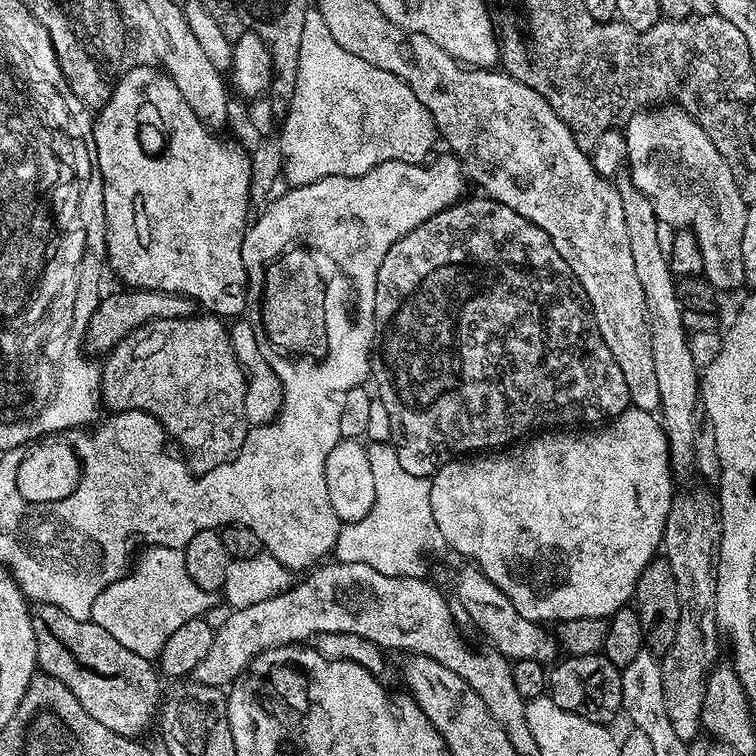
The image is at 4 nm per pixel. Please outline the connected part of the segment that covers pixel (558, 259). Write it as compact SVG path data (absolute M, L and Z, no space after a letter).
M465 199L454 203L446 210L426 218L426 222L410 230L410 234L398 238L398 242L394 242L394 246L390 246L390 250L386 252L386 258L382 258L382 266L378 266L376 275L376 339L370 369L371 379L376 379L374 392L383 406L386 406L390 416L390 443L396 448L403 469L409 474L427 478L435 476L439 468L461 454L500 450L537 430L552 430L557 426L596 426L621 416L632 402L626 378L622 378L618 362L614 362L606 342L602 342L602 334L595 320L592 319L588 296L570 266L566 266L562 254L554 250L554 242L550 242L548 235L534 226L534 222L522 218L518 210L510 210L510 206L502 206L502 202L497 200L479 199Z

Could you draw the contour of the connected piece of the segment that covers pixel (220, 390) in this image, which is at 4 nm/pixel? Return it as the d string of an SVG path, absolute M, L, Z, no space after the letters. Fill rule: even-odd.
M193 314L151 320L135 328L107 353L100 373L100 399L113 413L138 410L150 414L164 427L165 433L180 443L179 451L186 457L193 473L208 472L235 456L249 430L246 418L248 378L240 363L225 321L215 314Z

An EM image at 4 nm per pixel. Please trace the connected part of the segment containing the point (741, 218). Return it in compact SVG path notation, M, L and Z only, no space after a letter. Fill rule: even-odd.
M668 102L636 112L622 131L628 151L627 175L650 198L657 220L673 230L693 232L698 238L698 250L702 250L702 275L721 293L741 287L742 234L746 231L748 205L738 194L726 158L718 154L706 130L698 126L690 112Z

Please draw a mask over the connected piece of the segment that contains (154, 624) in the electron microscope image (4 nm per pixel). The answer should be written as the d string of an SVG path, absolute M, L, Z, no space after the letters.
M149 547L144 561L131 569L130 581L111 584L92 603L91 621L106 634L118 638L126 650L134 650L142 658L152 660L159 657L162 646L166 646L166 638L182 626L182 622L190 622L205 615L204 611L214 600L213 593L202 590L194 578L186 572L186 558L178 548Z

